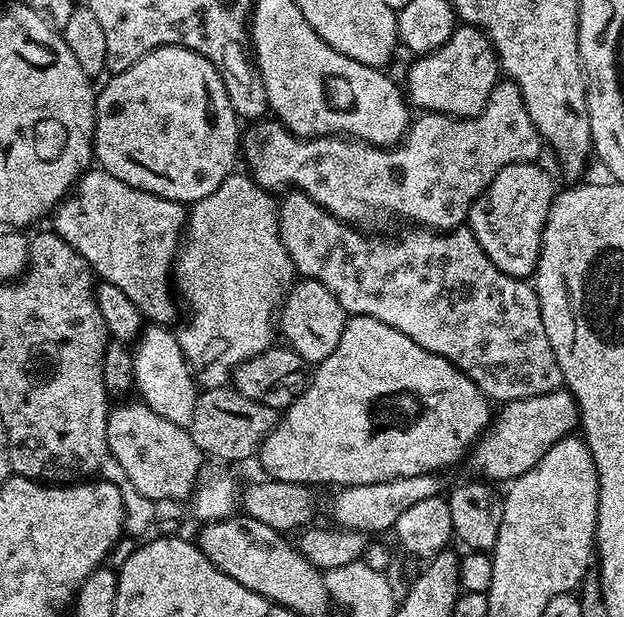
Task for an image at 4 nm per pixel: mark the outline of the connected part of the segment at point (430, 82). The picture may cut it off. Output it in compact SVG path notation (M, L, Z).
M457 26L441 48L417 55L413 60L416 61L408 68L407 99L424 112L443 112L457 118L480 113L501 75L500 61L488 34L471 26Z

